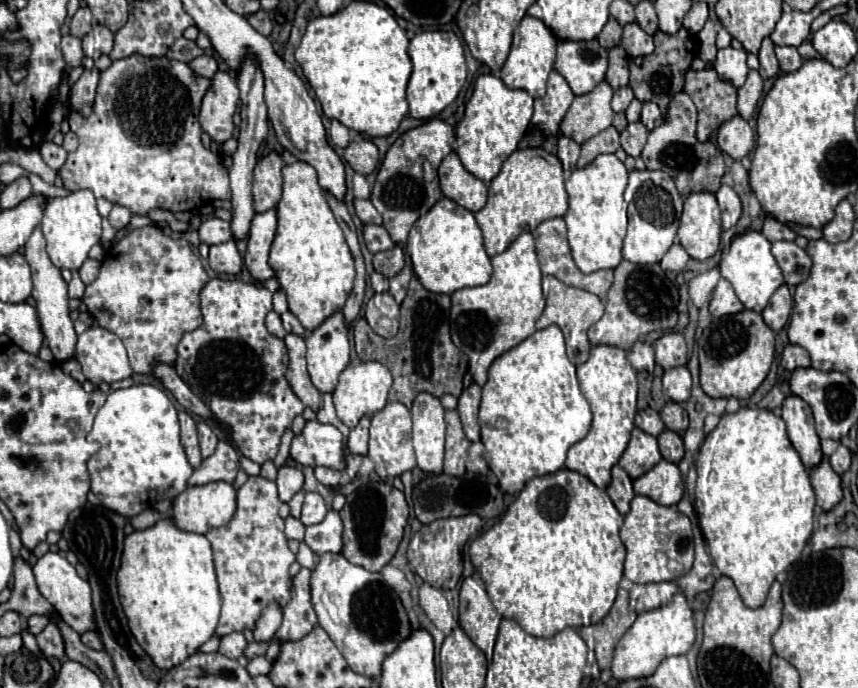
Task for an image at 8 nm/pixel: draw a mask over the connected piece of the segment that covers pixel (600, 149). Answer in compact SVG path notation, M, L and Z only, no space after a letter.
M608 126L606 130L602 130L600 134L596 134L594 138L586 140L582 144L582 154L578 158L578 168L588 166L596 156L600 154L612 154L620 148L620 132L614 126Z

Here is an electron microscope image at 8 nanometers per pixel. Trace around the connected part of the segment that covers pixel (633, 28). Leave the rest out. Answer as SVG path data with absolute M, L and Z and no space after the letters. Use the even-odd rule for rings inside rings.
M636 22L624 26L624 34L622 34L620 46L626 50L626 54L630 58L638 58L638 56L646 56L646 54L654 52L652 36L646 34Z

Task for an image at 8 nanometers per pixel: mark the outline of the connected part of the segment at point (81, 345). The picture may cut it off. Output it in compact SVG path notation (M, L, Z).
M90 326L78 336L74 358L80 362L84 376L94 386L132 376L130 360L122 340L100 326Z

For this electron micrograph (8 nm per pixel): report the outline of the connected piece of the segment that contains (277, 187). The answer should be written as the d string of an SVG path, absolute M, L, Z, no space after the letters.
M278 152L262 156L254 168L254 206L256 212L270 210L282 196L284 160Z

